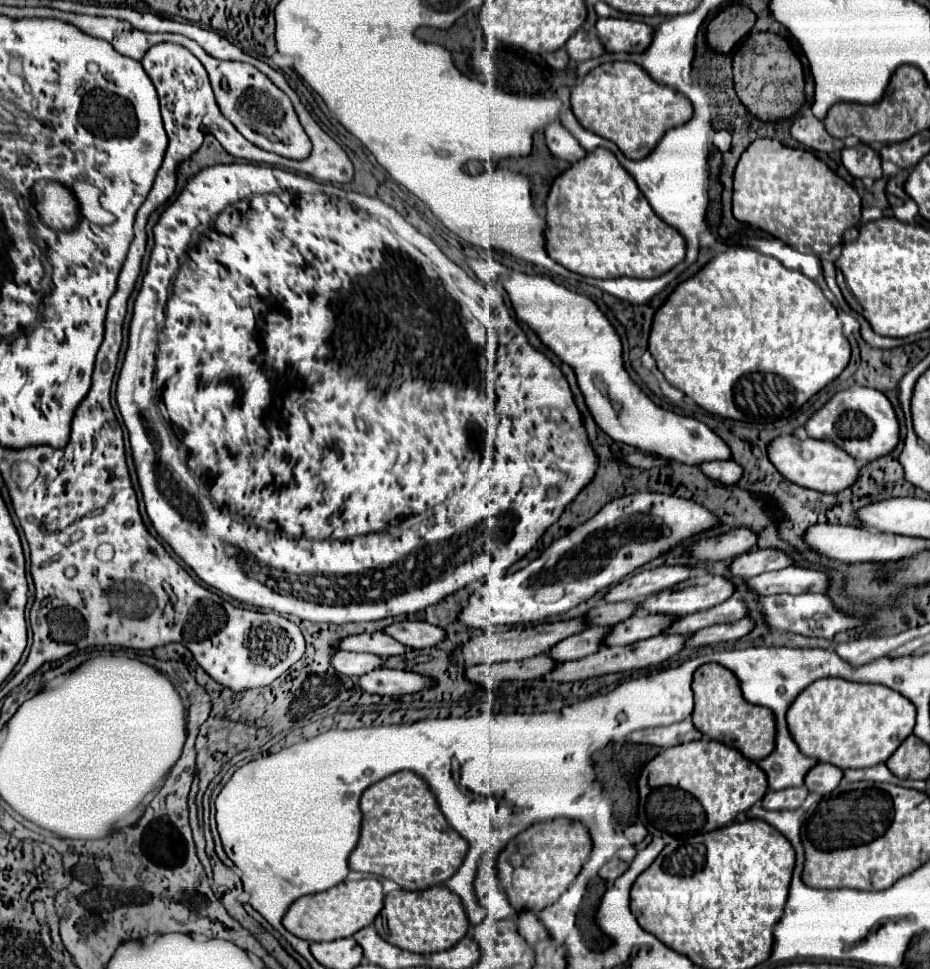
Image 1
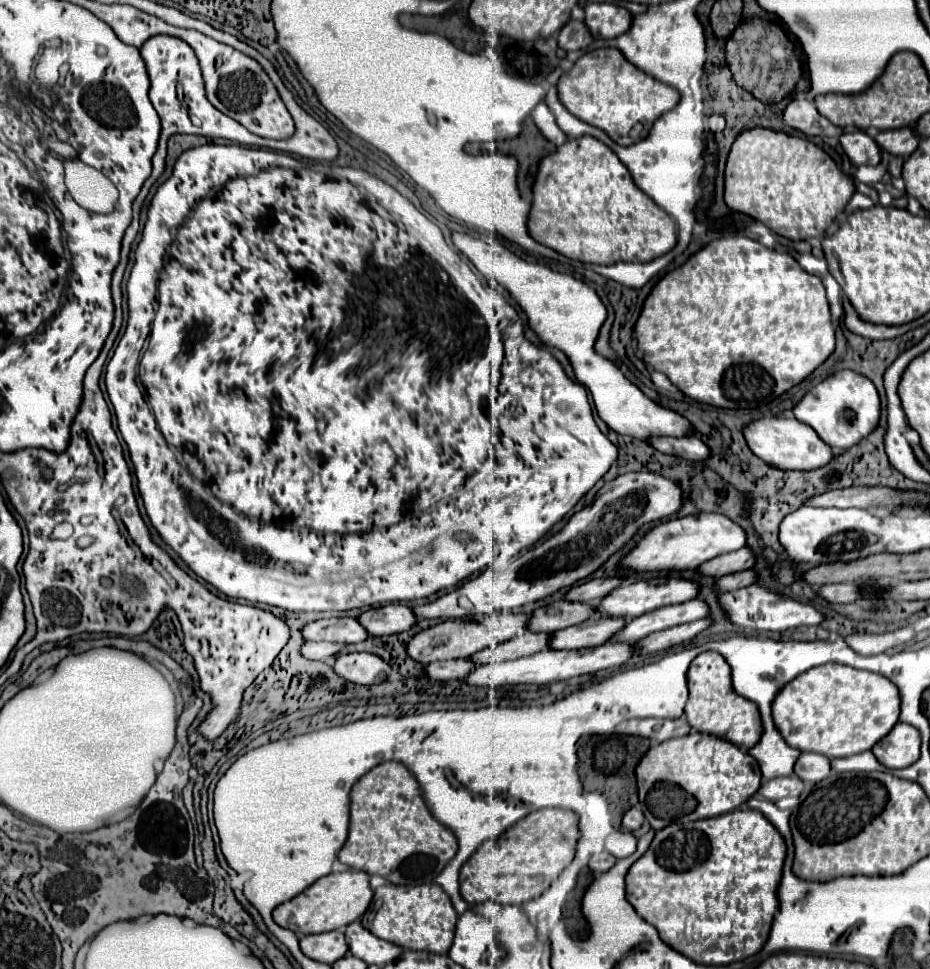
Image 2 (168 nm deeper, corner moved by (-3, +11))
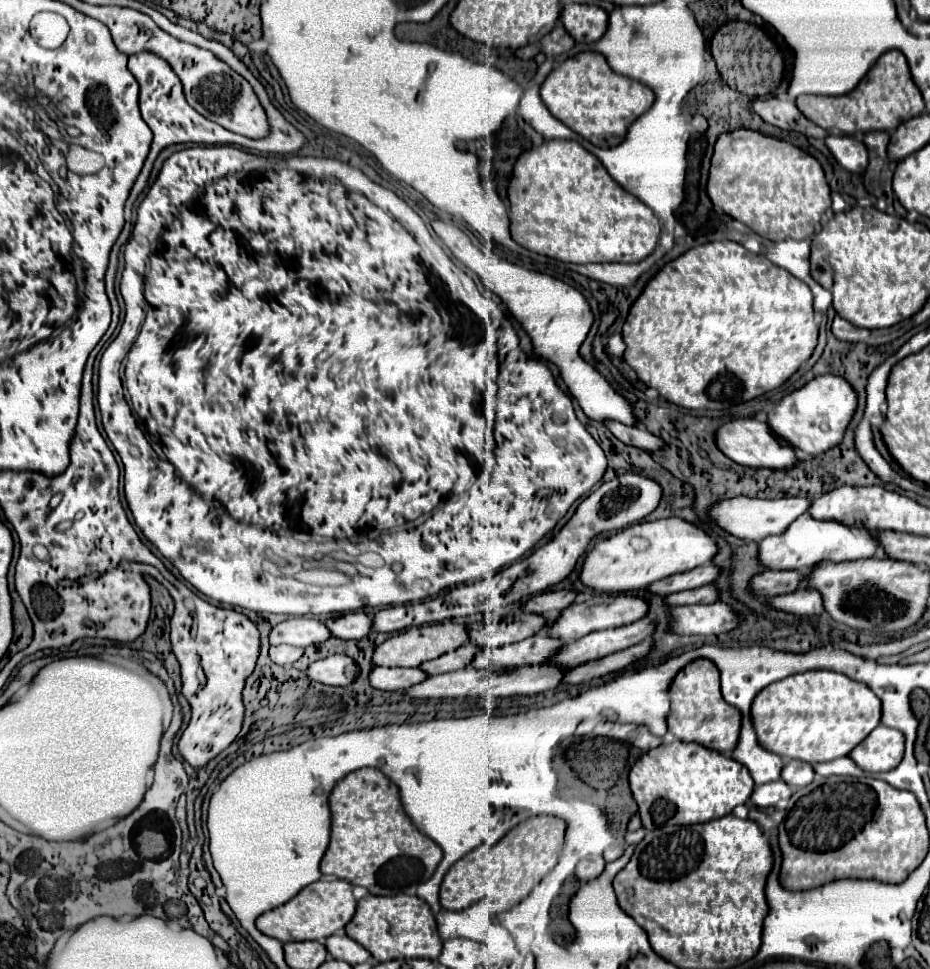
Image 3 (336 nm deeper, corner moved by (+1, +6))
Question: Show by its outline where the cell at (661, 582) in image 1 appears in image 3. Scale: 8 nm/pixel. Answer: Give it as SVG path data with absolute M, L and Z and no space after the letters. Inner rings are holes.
M568 589L544 591L538 595L532 595L526 603L522 603L522 609L552 619L552 617L556 617L556 613L566 609L574 601L574 597L576 597L576 593L568 591Z

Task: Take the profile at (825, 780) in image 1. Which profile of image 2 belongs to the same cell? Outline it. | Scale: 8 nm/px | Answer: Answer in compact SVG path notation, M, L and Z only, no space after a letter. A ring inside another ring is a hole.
M804 752L794 766L794 774L806 782L820 782L830 774L830 760L826 756Z

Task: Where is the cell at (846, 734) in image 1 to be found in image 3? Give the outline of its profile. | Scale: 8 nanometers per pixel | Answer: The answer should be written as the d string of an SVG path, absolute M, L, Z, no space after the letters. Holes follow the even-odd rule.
M806 671L780 679L752 701L752 725L760 747L810 765L848 755L880 723L882 703L862 683L834 671Z

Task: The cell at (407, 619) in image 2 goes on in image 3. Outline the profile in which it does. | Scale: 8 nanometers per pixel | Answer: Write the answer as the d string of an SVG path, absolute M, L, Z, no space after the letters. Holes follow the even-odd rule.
M358 611L358 613L346 613L334 619L326 619L324 625L328 625L328 631L338 639L360 639L370 633L372 621L366 613Z

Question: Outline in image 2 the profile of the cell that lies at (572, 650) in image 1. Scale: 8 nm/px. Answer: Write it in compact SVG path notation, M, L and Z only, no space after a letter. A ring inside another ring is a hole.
M524 632L518 638L512 638L506 644L496 644L492 648L486 648L472 656L474 662L478 664L490 664L490 662L504 662L504 660L516 660L522 656L532 656L534 652L548 650L548 640L552 634L546 632Z

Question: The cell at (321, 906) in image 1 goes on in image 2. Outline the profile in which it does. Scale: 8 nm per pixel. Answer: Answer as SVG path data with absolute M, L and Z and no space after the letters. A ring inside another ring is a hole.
M346 870L346 872L332 872L320 880L316 880L310 888L306 888L302 894L296 898L280 904L272 916L274 920L290 928L294 932L302 934L320 934L320 932L330 932L338 928L346 928L354 920L358 920L370 906L372 902L372 888L370 888L370 876L368 872L362 870Z

